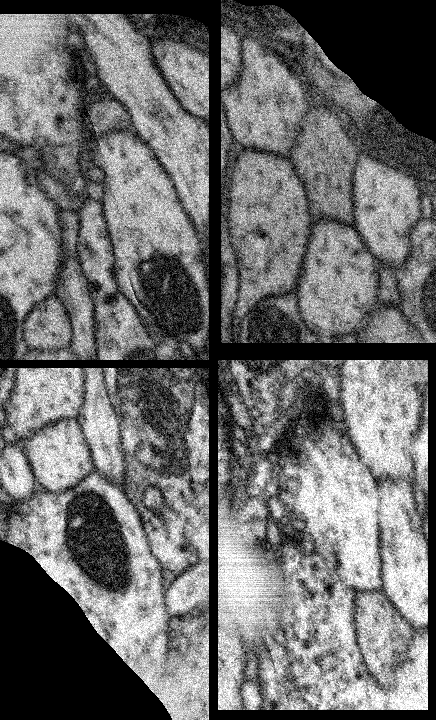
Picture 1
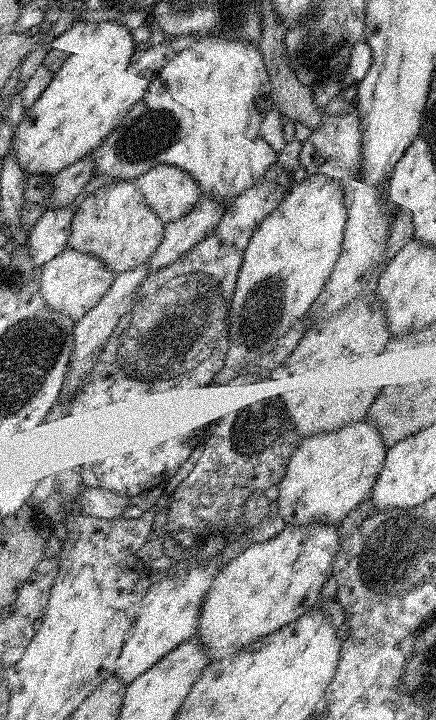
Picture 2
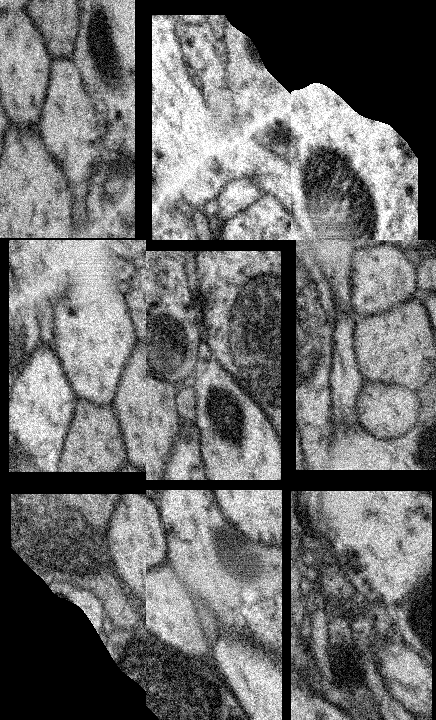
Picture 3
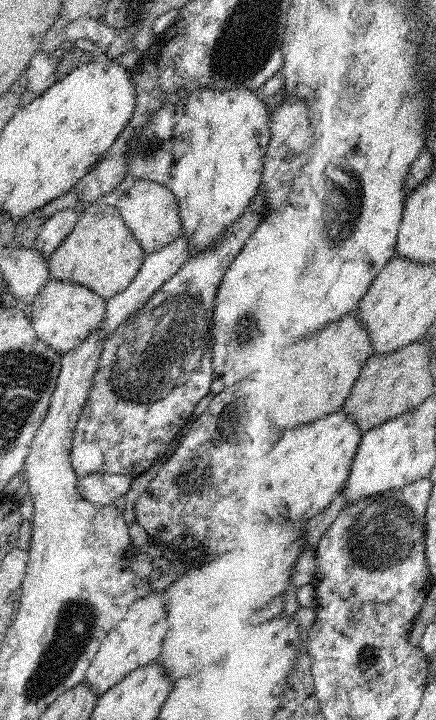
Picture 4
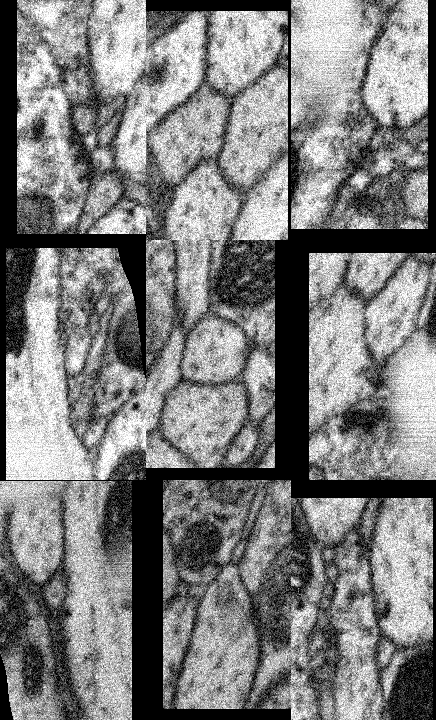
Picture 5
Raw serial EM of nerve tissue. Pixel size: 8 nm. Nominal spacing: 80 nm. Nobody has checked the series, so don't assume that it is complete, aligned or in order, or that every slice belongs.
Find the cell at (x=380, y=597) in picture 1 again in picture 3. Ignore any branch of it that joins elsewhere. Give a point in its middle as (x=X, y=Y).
(x=53, y=8)

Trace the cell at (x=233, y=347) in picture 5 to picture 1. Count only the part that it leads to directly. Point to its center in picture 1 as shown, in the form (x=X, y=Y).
(x=59, y=455)

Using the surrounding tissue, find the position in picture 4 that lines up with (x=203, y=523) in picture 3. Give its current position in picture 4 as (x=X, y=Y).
(x=341, y=250)

